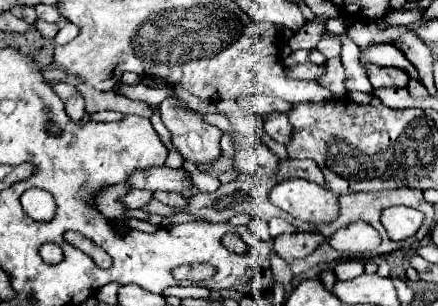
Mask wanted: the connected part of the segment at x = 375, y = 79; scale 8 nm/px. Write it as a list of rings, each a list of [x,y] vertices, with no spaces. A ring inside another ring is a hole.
[[[367,65],[367,77],[373,87],[407,87],[409,77],[403,69],[397,67],[379,67]]]

